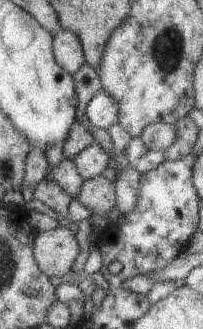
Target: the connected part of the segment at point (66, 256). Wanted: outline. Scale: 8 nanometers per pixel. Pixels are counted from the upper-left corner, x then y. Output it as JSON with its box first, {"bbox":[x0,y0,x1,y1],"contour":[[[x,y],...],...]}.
{"bbox":[32,226,78,276],"contour":[[[58,226],[35,234],[32,254],[40,272],[46,276],[64,276],[78,253],[75,234],[66,227]]]}

